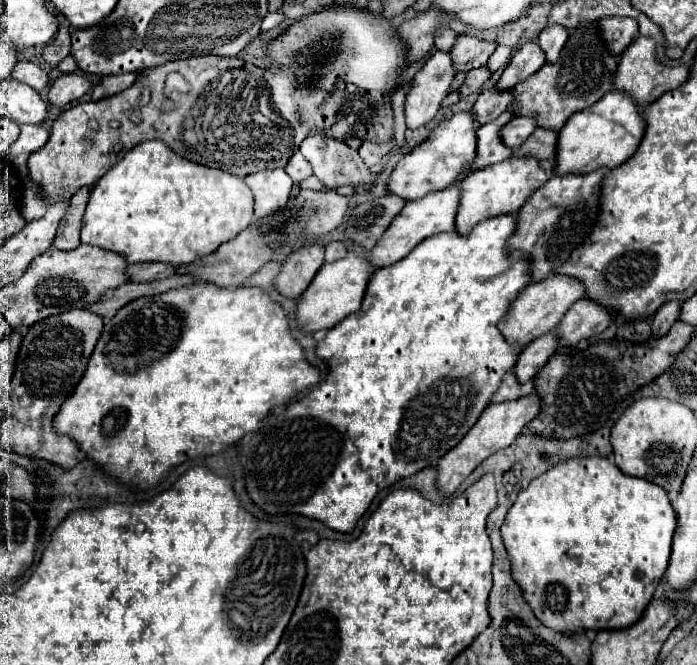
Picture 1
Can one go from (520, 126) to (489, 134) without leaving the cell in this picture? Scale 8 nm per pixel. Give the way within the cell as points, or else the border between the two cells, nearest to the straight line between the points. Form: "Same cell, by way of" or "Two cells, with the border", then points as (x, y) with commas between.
Two cells, with the border (514, 150), (505, 145), (504, 139), (501, 137), (501, 131), (516, 116)

